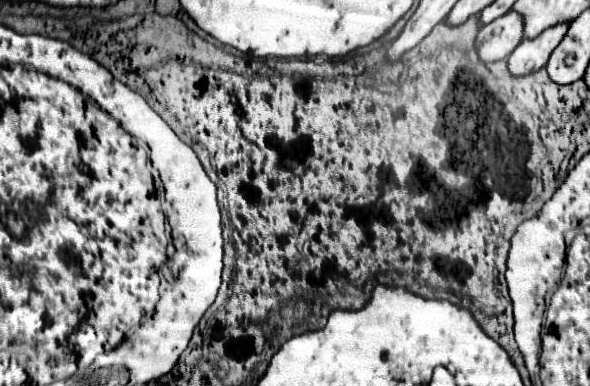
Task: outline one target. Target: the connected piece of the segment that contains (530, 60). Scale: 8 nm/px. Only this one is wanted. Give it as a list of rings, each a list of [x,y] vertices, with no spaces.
[[[557,23],[535,39],[523,39],[521,45],[517,45],[517,49],[509,55],[509,71],[513,75],[527,75],[547,65],[551,51],[561,43],[567,29],[569,23]]]

